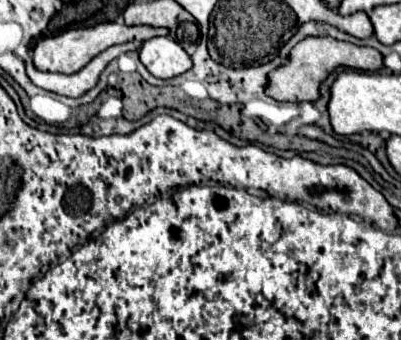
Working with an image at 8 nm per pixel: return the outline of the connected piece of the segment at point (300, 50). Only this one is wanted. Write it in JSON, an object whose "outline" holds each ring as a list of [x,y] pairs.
{"outline":[[[307,36],[293,46],[293,50],[289,52],[289,62],[281,64],[267,76],[265,94],[279,102],[303,102],[303,100],[313,102],[319,98],[319,84],[337,66],[375,72],[375,70],[383,68],[383,56],[375,48],[355,46],[351,42],[341,42],[331,36]]]}

